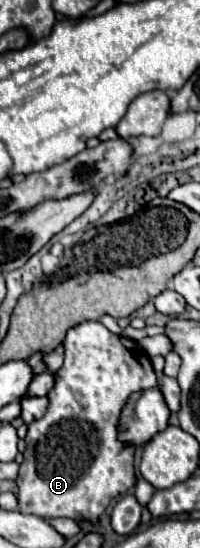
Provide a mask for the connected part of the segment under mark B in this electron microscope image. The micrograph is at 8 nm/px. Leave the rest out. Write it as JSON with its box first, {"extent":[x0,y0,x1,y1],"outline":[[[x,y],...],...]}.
{"extent":[16,320,158,522],"outline":[[[98,320],[80,322],[68,330],[68,336],[64,340],[66,358],[62,368],[58,370],[58,380],[54,388],[48,392],[48,412],[40,420],[28,424],[24,462],[20,464],[20,472],[16,478],[18,504],[22,512],[30,512],[40,518],[66,516],[76,520],[78,516],[88,516],[96,522],[108,502],[114,496],[126,492],[136,482],[134,452],[132,448],[124,448],[118,442],[118,414],[132,392],[148,390],[158,382],[150,358],[142,350],[130,350],[128,346],[138,344],[126,336],[112,334]]]}

